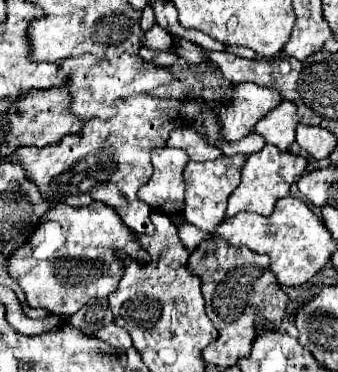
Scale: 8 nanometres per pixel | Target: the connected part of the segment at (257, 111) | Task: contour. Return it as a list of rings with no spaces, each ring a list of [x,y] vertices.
[[[236,84],[234,102],[228,108],[218,108],[222,132],[226,140],[240,140],[252,132],[254,124],[280,102],[276,90],[268,90],[256,84]]]

